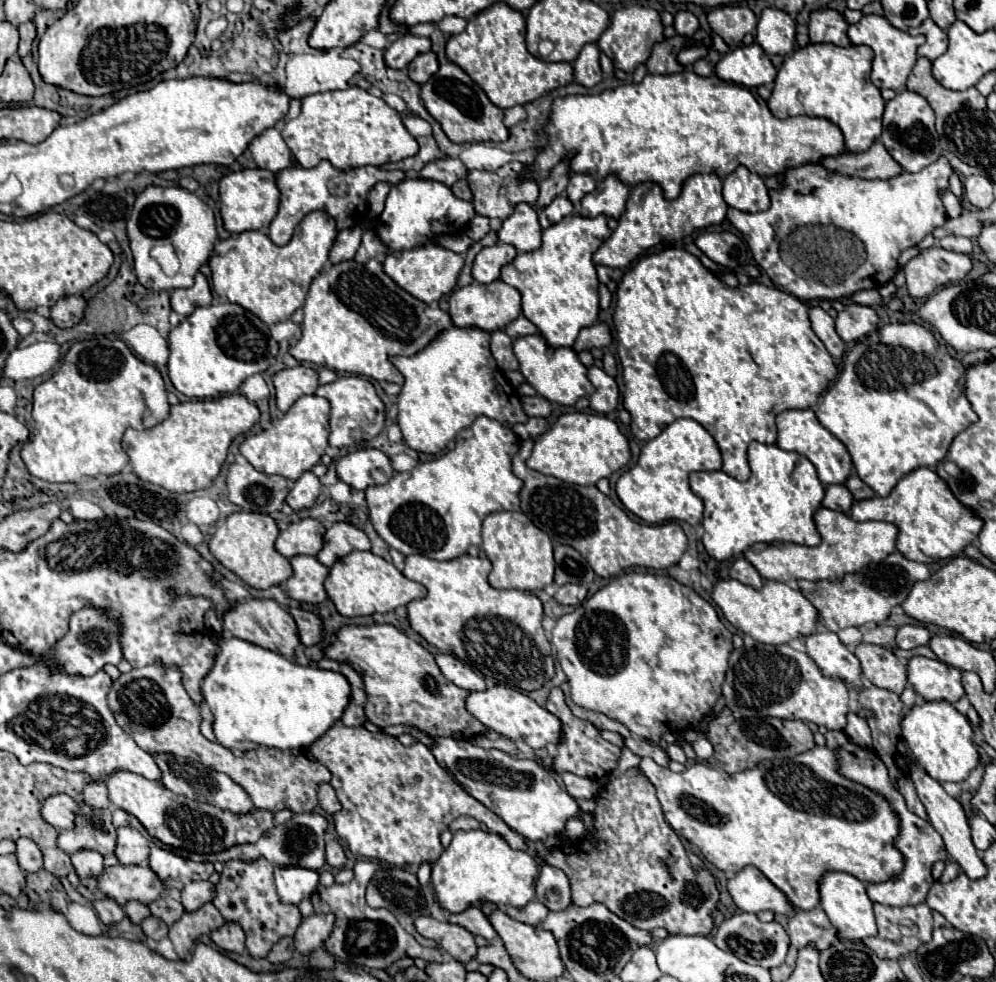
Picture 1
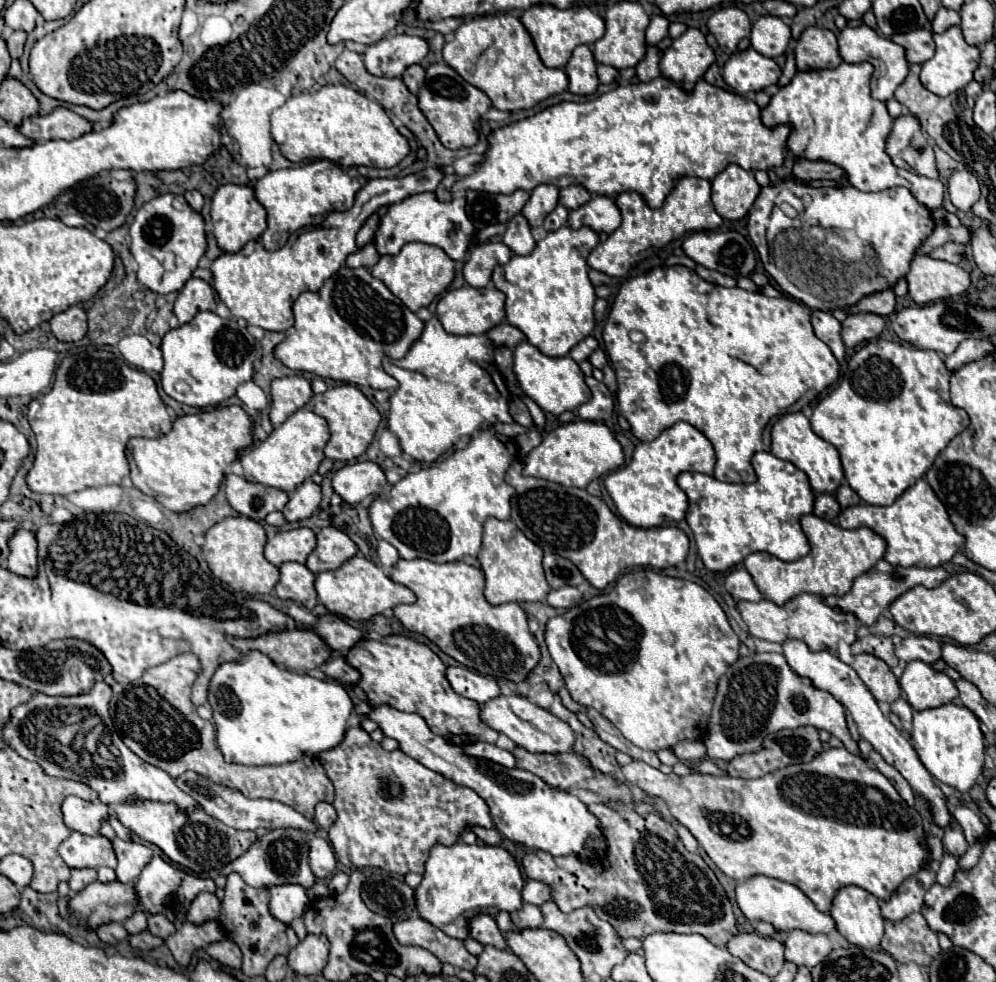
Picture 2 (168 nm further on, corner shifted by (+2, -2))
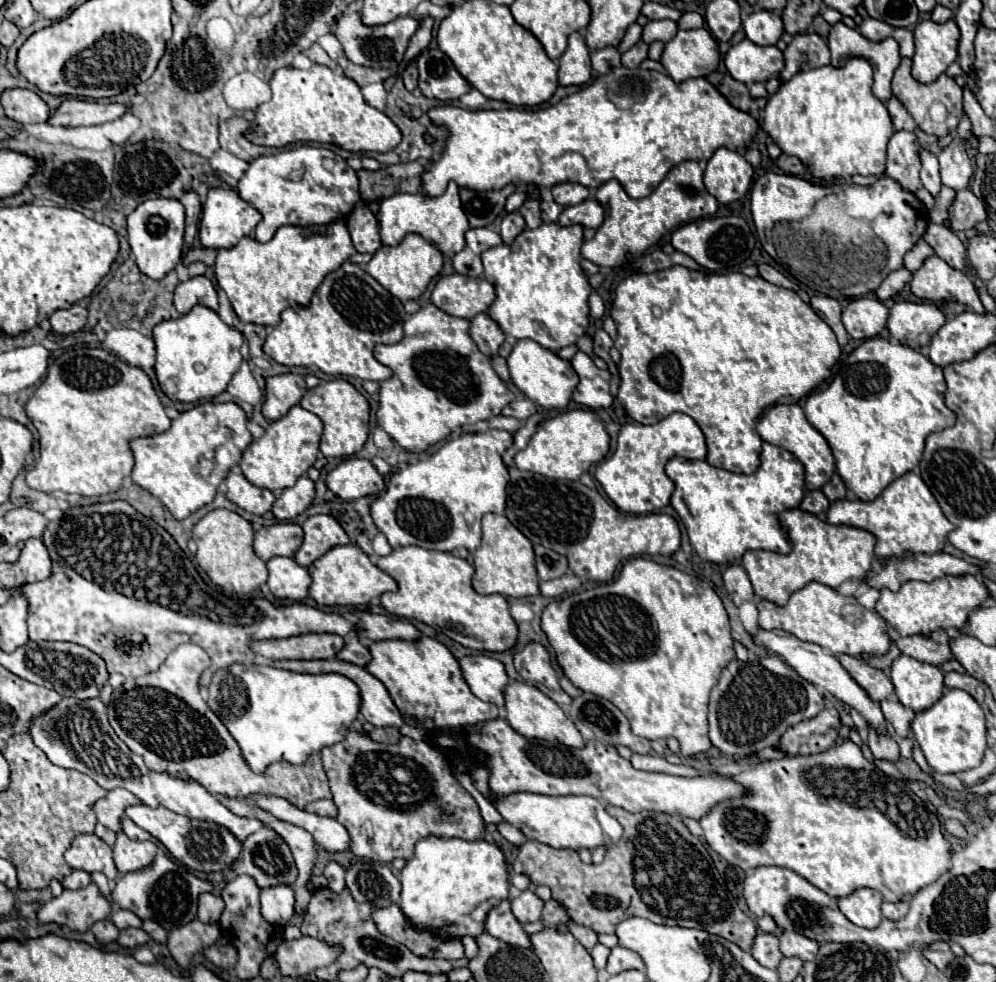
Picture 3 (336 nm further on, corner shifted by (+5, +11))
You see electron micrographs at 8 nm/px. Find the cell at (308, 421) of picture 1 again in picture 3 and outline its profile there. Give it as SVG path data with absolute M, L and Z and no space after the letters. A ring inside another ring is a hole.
M292 406L290 412L278 420L274 420L264 436L254 438L250 446L244 450L240 468L242 474L256 486L268 488L268 490L282 490L288 486L294 486L296 480L306 474L306 470L314 464L318 456L318 442L322 434L322 420L304 410L302 406Z

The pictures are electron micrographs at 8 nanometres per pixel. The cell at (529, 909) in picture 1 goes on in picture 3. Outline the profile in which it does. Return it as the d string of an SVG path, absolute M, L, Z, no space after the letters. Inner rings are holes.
M524 890L524 892L516 894L514 898L510 898L510 904L512 904L512 914L522 924L538 922L542 908L544 908L544 900L532 890Z

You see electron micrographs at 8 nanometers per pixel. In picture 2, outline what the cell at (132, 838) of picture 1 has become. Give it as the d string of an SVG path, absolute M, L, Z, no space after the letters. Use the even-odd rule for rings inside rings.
M115 837L113 841L113 849L119 861L115 873L117 873L117 881L121 883L133 883L153 857L153 851L149 847L133 841L123 841L119 837Z

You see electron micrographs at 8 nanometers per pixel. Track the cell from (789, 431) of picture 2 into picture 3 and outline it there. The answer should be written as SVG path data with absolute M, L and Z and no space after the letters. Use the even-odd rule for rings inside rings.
M778 404L778 406L768 408L766 414L762 416L762 420L758 422L758 434L762 436L762 440L792 452L804 464L808 490L822 488L834 474L834 456L832 456L832 450L830 450L826 438L806 420L806 414L798 404L788 404L788 406Z

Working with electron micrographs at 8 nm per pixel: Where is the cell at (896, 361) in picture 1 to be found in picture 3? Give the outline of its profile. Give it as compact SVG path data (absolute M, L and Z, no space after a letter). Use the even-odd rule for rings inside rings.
M874 336L866 338L848 354L826 390L814 392L806 398L804 412L808 422L828 440L836 458L836 470L846 488L852 490L860 500L874 500L896 478L918 466L926 436L930 432L956 424L956 414L944 404L944 392L946 382L938 364L908 344Z

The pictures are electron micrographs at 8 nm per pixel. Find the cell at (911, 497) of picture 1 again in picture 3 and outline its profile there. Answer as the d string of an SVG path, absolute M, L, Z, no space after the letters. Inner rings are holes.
M908 472L894 480L876 500L836 500L830 504L826 514L826 522L830 524L848 524L856 528L864 528L876 536L876 558L888 556L906 556L916 552L928 552L930 546L934 552L940 552L952 532L952 524L944 516L942 508L938 506L934 494L924 484L920 474ZM930 524L936 524L932 528Z

